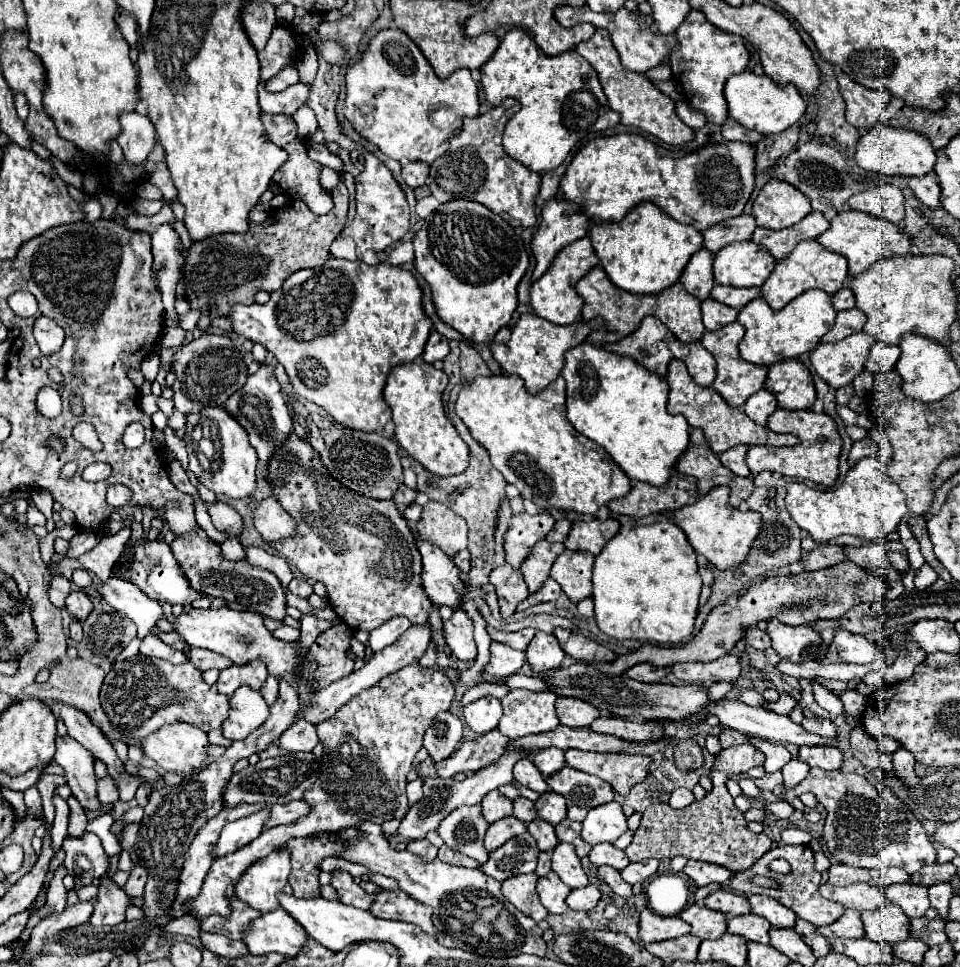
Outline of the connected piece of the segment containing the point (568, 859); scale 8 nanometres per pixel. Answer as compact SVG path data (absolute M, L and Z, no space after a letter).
M559 843L551 855L553 855L553 871L565 885L569 885L571 889L589 885L589 879L581 867L581 859L577 857L575 849L569 843Z

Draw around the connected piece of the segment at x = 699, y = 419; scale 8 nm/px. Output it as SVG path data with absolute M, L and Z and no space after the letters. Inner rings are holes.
M673 359L669 363L669 373L667 373L667 383L669 383L669 403L667 403L667 411L671 415L685 415L687 423L691 427L701 427L703 433L705 433L705 439L711 447L711 451L715 455L743 443L743 445L797 445L799 443L799 437L795 435L781 435L781 433L775 433L775 431L769 431L767 427L763 425L757 425L753 423L743 409L735 409L735 407L729 407L725 403L725 399L711 387L701 387L697 385L691 375L687 373L687 367L681 359ZM769 439L777 439L777 441L769 441Z

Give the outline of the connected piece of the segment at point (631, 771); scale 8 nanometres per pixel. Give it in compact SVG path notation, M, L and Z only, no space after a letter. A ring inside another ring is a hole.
M565 751L567 765L573 769L591 773L607 781L615 793L629 795L629 791L647 779L651 757L647 755L625 755L625 753L595 753L595 751Z

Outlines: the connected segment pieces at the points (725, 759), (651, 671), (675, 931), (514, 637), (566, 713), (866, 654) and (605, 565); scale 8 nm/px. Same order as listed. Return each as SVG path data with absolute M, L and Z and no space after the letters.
M751 743L723 749L713 761L713 769L711 769L713 789L701 801L695 801L693 805L683 809L673 809L669 803L653 803L651 807L645 809L641 817L641 825L635 831L633 843L625 849L629 861L643 861L649 857L673 859L675 855L685 855L687 859L699 859L699 861L723 865L733 873L749 869L757 859L761 859L771 849L771 839L767 837L767 833L755 835L747 831L743 813L735 807L726 782L733 775L746 773L751 767L763 763L765 763L763 751L759 751Z
M639 663L627 671L627 677L635 681L643 681L643 683L659 683L665 677L665 669L649 665L649 663Z
M645 907L639 917L639 939L643 943L651 941L665 941L665 939L677 939L681 935L691 933L691 925L685 923L679 915L663 917L653 913L653 909Z
M489 625L489 627L487 627L487 633L489 633L491 639L497 641L497 643L505 643L505 645L509 645L509 647L513 647L513 649L525 651L527 645L529 645L529 641L531 641L533 635L535 635L535 629L521 629L521 631L517 631L517 633L503 633L503 631L499 631L499 629L495 629L495 627Z
M557 697L555 707L561 725L569 725L569 727L589 727L591 721L599 717L597 707L573 697Z
M839 631L835 635L835 645L839 649L839 657L845 663L859 663L859 665L873 665L881 659L879 649L873 641L865 639L863 635L855 635L849 631Z
M659 521L617 533L609 545L595 557L593 565L593 601L599 629L617 640L639 640L660 645L679 645L691 639L695 629L701 577L697 571L697 553L689 545L687 535L671 521Z

